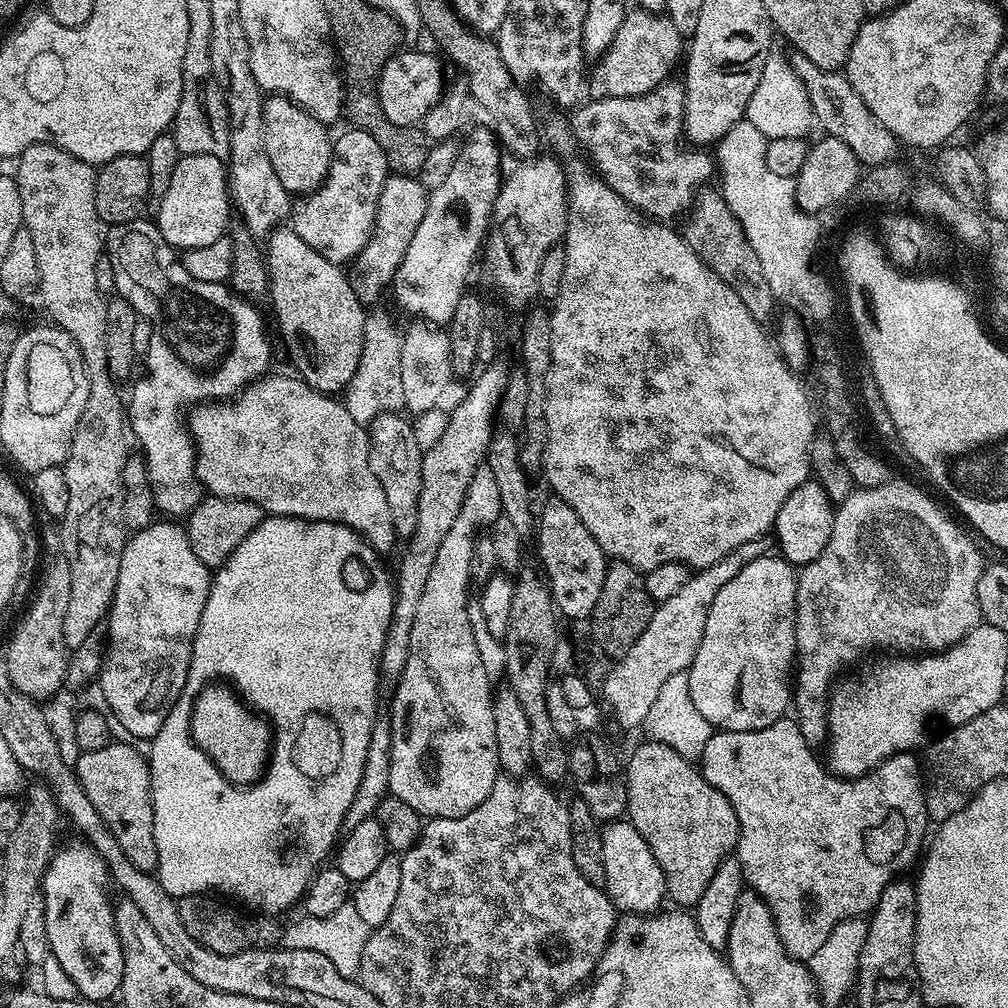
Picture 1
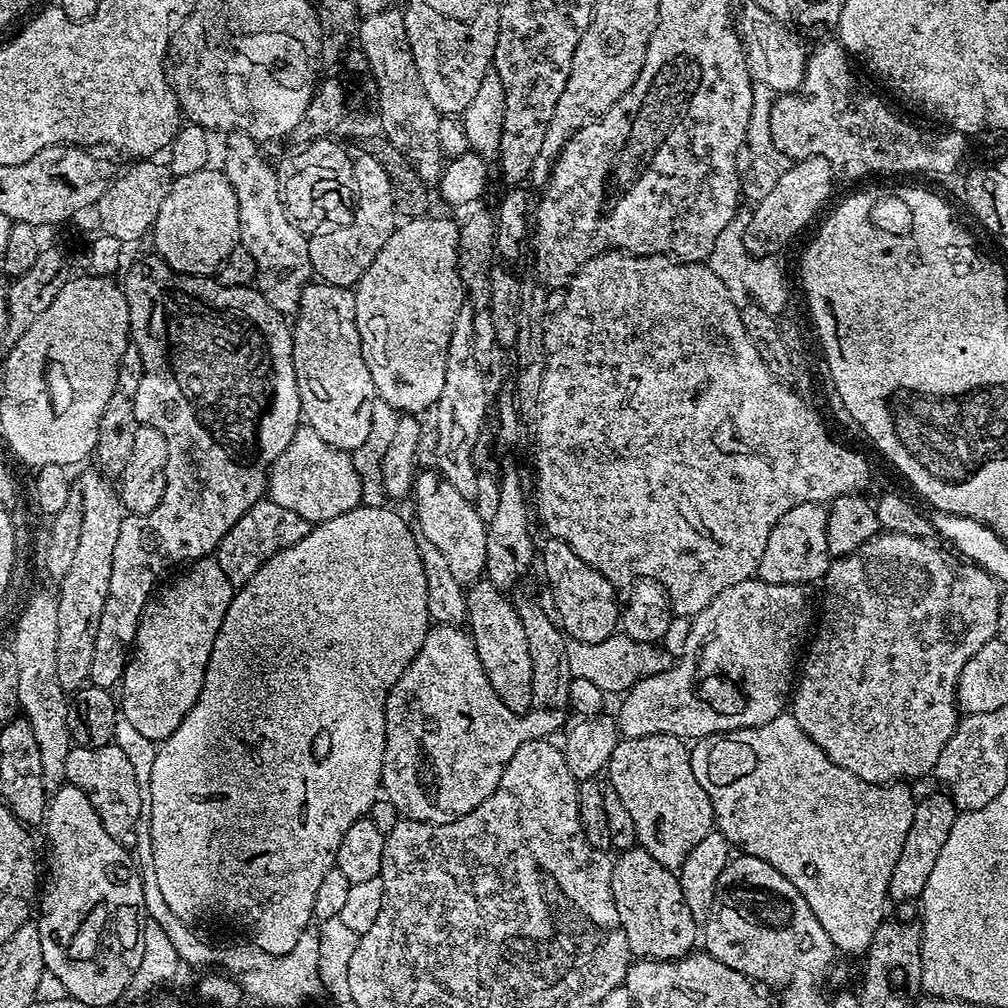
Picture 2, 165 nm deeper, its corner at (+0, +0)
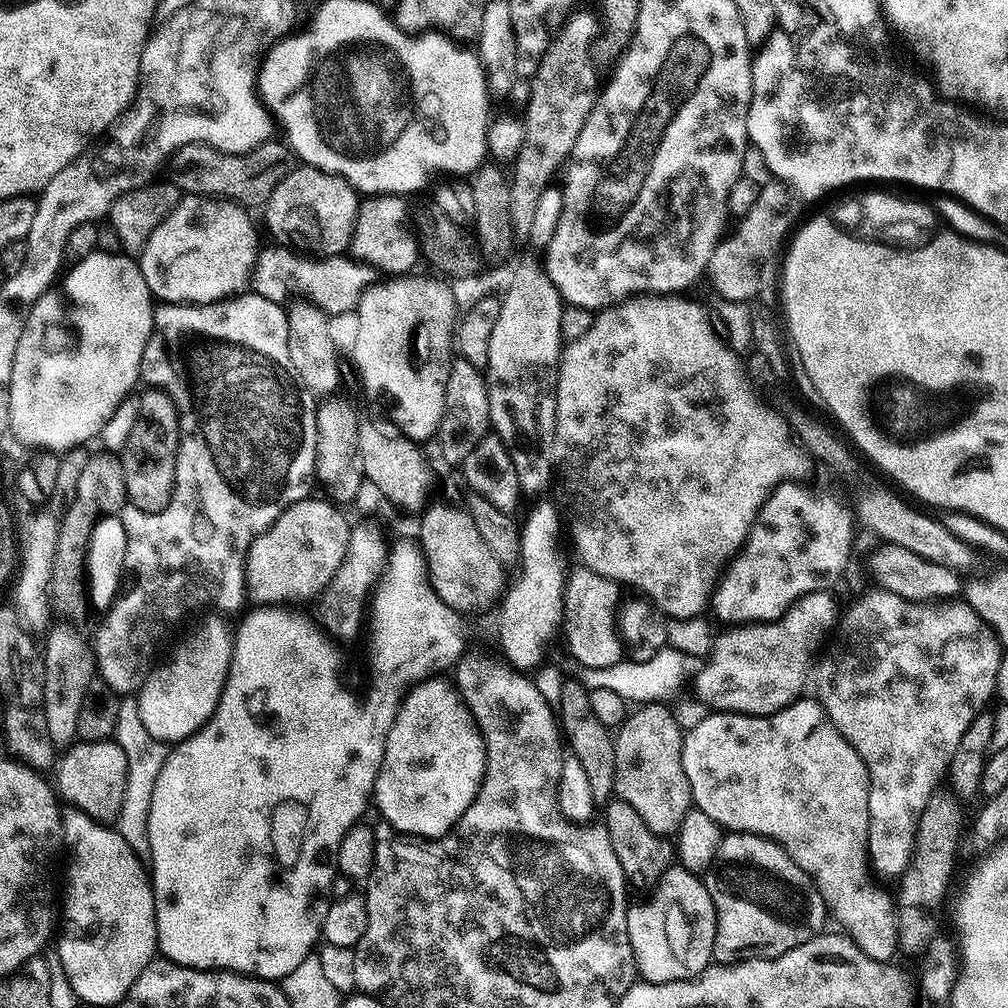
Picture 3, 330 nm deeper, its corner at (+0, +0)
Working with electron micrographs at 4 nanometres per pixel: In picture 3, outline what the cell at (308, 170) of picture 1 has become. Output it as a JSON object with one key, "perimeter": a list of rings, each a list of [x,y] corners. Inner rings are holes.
{"perimeter":[[[296,166],[274,186],[262,211],[273,241],[291,246],[300,254],[324,257],[339,256],[349,251],[359,208],[356,189],[335,172]]]}

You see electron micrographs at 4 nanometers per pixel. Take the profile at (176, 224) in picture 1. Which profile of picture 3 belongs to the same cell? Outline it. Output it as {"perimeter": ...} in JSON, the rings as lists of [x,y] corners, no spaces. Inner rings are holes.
{"perimeter":[[[181,195],[138,257],[153,297],[170,304],[207,306],[243,293],[258,251],[256,228],[248,212],[234,200]]]}

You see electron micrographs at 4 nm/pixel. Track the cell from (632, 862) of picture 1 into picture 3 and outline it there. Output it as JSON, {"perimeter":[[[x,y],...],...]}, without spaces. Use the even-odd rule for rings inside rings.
{"perimeter":[[[672,862],[645,896],[648,897],[637,904],[636,901],[629,903],[626,914],[626,930],[630,934],[639,979],[650,984],[665,984],[700,976],[713,963],[716,933],[714,902],[703,879],[678,862]]]}

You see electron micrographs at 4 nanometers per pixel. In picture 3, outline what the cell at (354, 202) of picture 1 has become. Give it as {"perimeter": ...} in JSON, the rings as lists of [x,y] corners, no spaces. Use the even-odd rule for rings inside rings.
{"perimeter":[[[372,194],[360,200],[350,252],[357,261],[384,274],[408,274],[418,262],[417,234],[410,223],[410,212],[400,194]]]}

